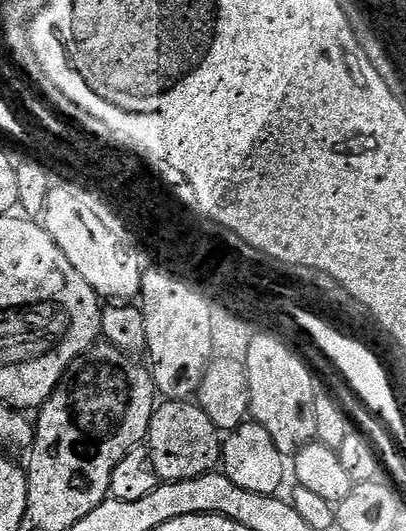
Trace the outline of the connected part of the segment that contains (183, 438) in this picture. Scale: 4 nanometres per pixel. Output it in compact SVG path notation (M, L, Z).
M167 400L156 407L151 416L151 425L147 431L145 447L151 453L151 461L160 481L173 481L197 478L207 472L216 471L221 460L221 433L215 423L201 410L198 403L186 400Z

